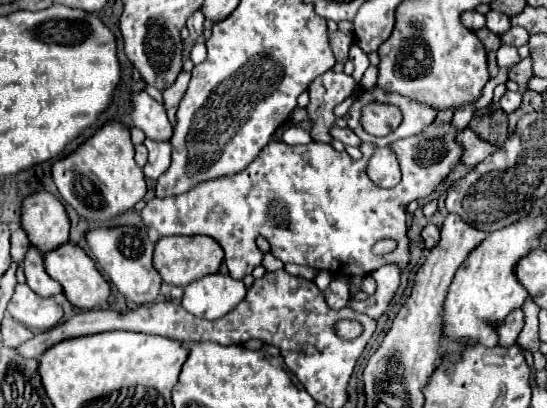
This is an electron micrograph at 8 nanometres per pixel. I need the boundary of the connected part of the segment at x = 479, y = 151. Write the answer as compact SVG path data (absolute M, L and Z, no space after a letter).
M464 128L458 134L458 140L464 144L464 156L462 156L462 164L466 166L476 166L480 164L484 158L492 156L498 148L496 144L484 144L484 140L480 140L480 136L476 136L476 132L472 132L472 128Z

